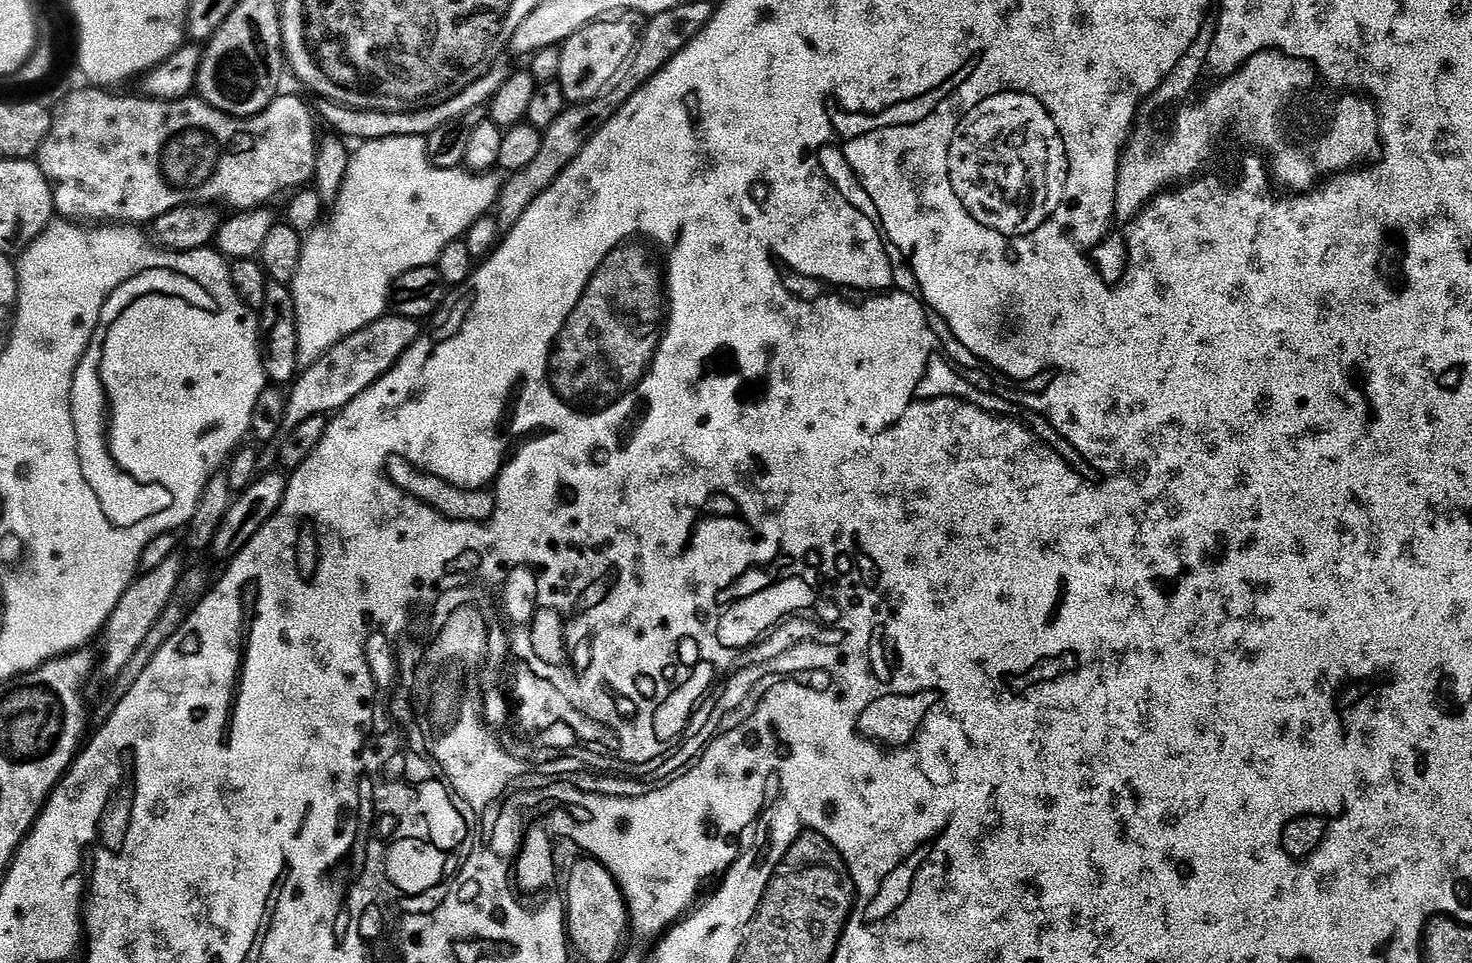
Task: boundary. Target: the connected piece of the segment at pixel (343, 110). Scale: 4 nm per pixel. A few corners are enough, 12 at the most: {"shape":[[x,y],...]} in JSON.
{"shape":[[489,70],[429,108],[379,112],[331,103],[337,131],[363,142],[428,137],[471,116],[503,86]]}

